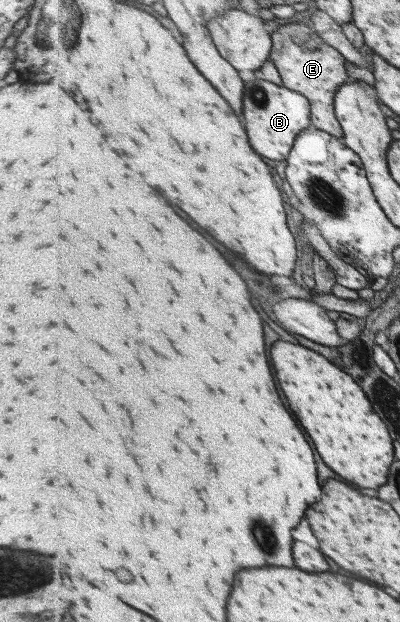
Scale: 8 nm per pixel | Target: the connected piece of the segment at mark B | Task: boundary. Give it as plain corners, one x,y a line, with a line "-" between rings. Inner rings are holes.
238,70
241,80
245,82
243,96
245,126
253,140
253,148
261,156
278,162
287,161
293,150
296,139
312,125
312,107
310,100
296,89
275,84
269,80
259,80
252,70

